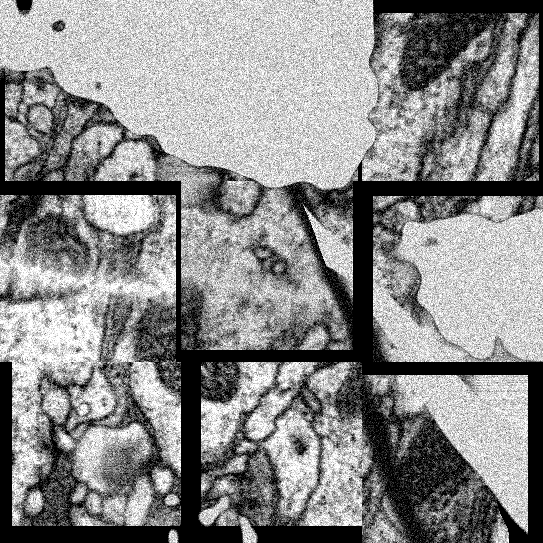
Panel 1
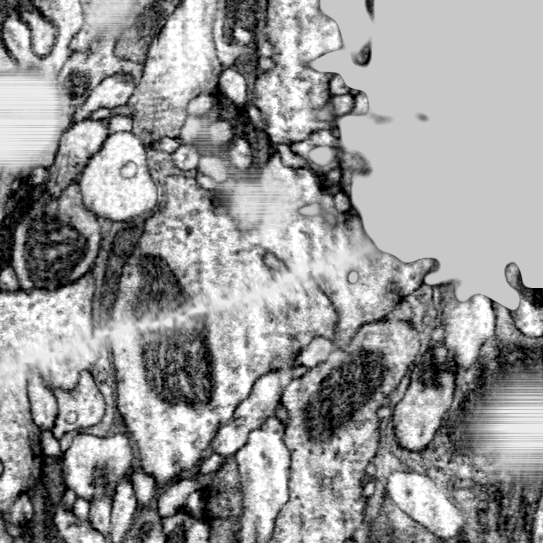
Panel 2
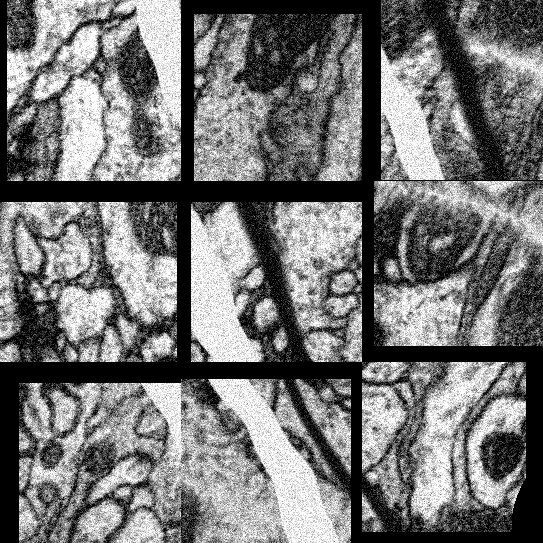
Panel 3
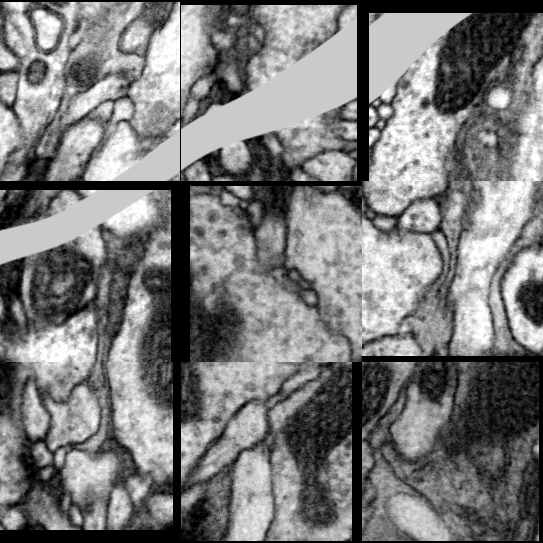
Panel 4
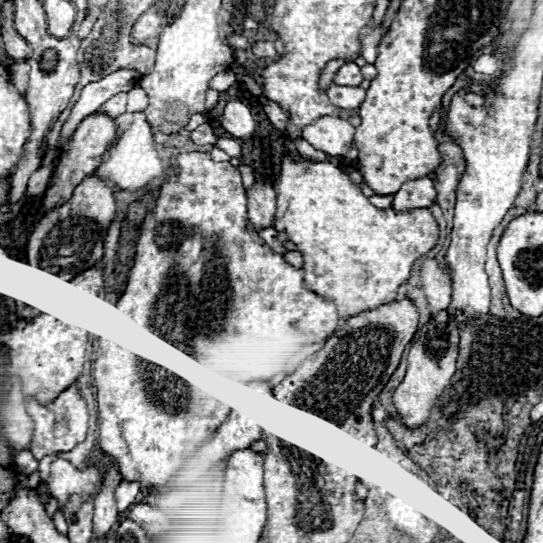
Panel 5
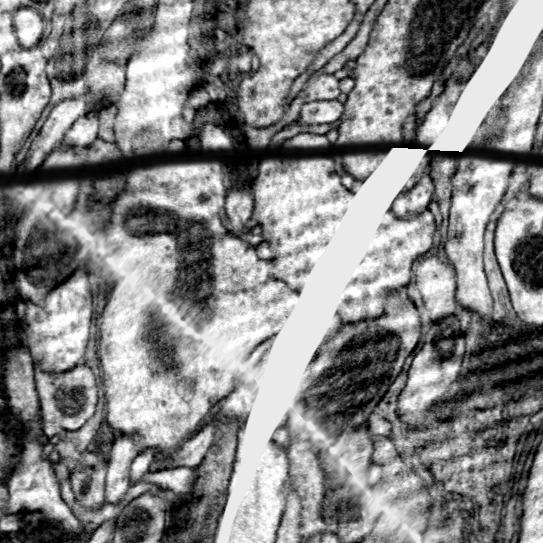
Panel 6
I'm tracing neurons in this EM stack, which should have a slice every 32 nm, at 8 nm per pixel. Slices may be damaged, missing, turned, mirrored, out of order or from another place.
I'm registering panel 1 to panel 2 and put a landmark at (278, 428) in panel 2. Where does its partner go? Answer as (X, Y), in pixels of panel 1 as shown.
(305, 415)

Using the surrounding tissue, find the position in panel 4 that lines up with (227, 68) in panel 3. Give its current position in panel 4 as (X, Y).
(414, 95)

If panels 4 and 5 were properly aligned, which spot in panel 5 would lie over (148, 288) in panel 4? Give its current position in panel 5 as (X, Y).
(158, 246)

